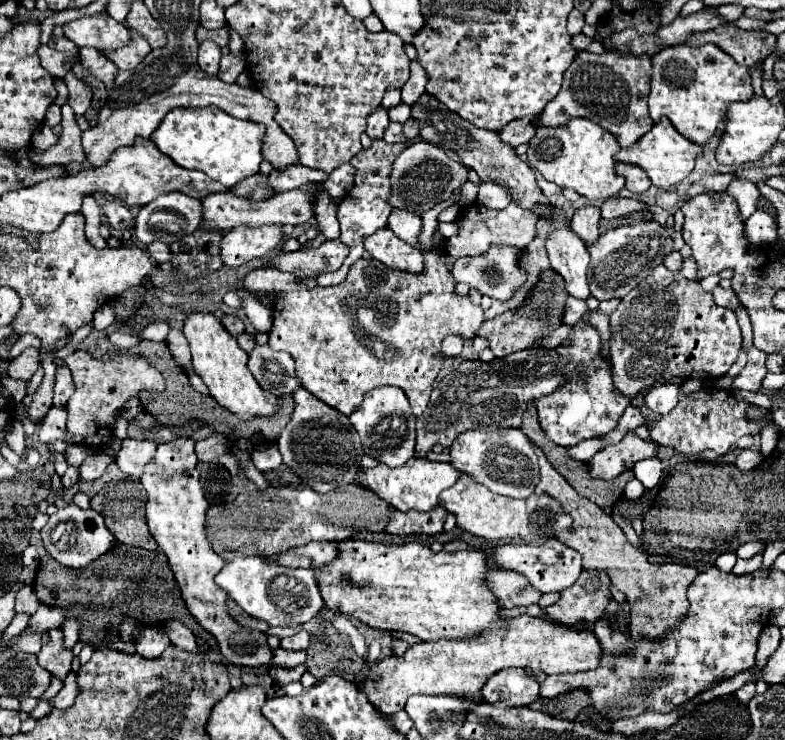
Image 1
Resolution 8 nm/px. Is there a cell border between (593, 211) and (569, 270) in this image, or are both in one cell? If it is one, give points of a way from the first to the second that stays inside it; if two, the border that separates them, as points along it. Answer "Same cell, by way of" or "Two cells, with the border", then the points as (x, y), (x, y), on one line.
Two cells, with the border (571, 223), (572, 230), (586, 244)

